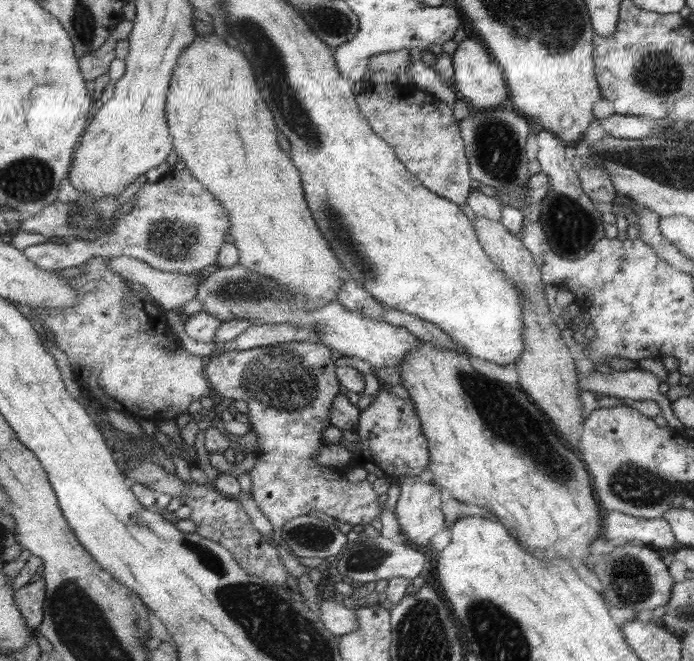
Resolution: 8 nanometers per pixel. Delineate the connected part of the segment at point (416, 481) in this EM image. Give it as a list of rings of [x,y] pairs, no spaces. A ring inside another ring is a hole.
[[[418,476],[399,482],[400,495],[394,515],[409,546],[427,546],[431,536],[443,530],[443,514],[439,510],[439,486],[421,481]]]

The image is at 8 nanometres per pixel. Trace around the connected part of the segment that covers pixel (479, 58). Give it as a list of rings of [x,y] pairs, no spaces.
[[[464,38],[459,43],[450,56],[452,62],[452,81],[459,94],[468,100],[471,109],[495,109],[503,100],[505,100],[505,83],[501,76],[501,69],[491,62],[491,58],[483,52],[483,48],[473,40],[473,38]]]

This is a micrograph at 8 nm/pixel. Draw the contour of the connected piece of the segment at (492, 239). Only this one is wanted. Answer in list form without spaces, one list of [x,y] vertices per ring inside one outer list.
[[[473,218],[478,243],[482,244],[483,252],[490,257],[507,278],[520,292],[522,301],[522,332],[525,347],[522,355],[516,360],[518,386],[526,392],[535,404],[539,405],[551,424],[555,425],[559,434],[576,450],[580,448],[580,432],[584,419],[581,418],[581,401],[579,401],[578,373],[573,359],[569,357],[569,349],[559,335],[560,330],[553,323],[545,297],[544,284],[539,268],[525,245],[506,229],[499,220]]]

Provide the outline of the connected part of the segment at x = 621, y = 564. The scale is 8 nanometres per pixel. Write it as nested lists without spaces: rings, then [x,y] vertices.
[[[625,542],[614,546],[609,552],[598,554],[591,562],[591,571],[601,584],[600,595],[617,608],[630,608],[644,614],[655,606],[665,606],[667,600],[670,600],[673,580],[667,574],[667,568],[659,560],[659,556],[645,545]]]

